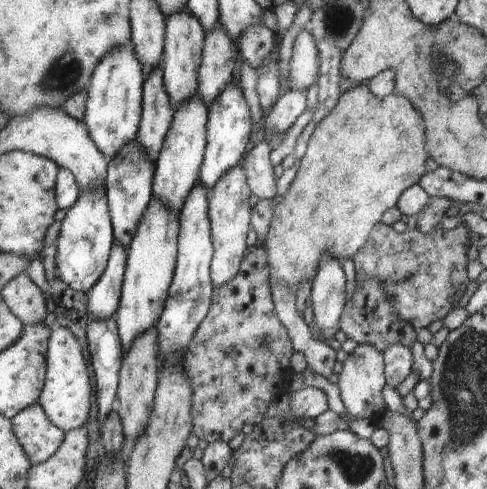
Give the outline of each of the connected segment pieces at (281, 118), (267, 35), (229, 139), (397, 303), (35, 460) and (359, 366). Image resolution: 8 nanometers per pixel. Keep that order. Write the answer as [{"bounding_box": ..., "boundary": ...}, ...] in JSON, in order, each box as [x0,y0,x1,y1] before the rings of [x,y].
[{"bounding_box":[264,89,307,142],"boundary":[[[288,89],[282,93],[271,110],[266,113],[264,141],[267,142],[274,131],[286,133],[294,121],[304,112],[306,105],[307,91]]]},{"bounding_box":[240,23,275,68],"boundary":[[[261,23],[251,24],[248,26],[248,32],[240,36],[240,51],[244,52],[243,57],[253,68],[269,57],[275,46],[274,33]]]},{"bounding_box":[199,81,252,190],"boundary":[[[232,81],[223,88],[209,108],[207,148],[203,156],[202,170],[199,172],[199,182],[208,190],[213,189],[224,174],[233,170],[238,162],[242,162],[242,152],[246,150],[250,138],[250,126],[252,122],[248,114],[248,104],[242,90]]]},{"bounding_box":[352,221,471,331],"boundary":[[[382,221],[380,228],[372,232],[372,240],[352,256],[355,274],[358,282],[362,279],[378,279],[379,283],[385,286],[387,297],[393,302],[394,308],[399,314],[399,318],[408,321],[416,331],[421,328],[428,328],[430,324],[436,324],[436,320],[444,320],[449,312],[460,308],[460,298],[466,292],[466,286],[471,281],[468,279],[466,264],[468,264],[468,247],[471,242],[471,232],[464,224],[459,224],[454,229],[432,229],[423,233],[420,229],[396,232],[391,225]]]},{"bounding_box":[11,402,64,467],"boundary":[[[39,402],[11,418],[11,425],[32,467],[46,463],[64,438],[64,431],[48,420]]]},{"bounding_box":[338,344,386,421],"boundary":[[[359,344],[354,351],[348,355],[343,355],[340,360],[341,371],[338,375],[338,392],[348,413],[354,418],[366,421],[372,418],[376,412],[382,412],[382,390],[384,390],[384,375],[386,370],[383,353],[374,345]]]}]

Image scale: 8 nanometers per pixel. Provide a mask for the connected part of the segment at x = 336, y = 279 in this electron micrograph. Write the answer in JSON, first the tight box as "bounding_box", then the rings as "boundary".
{"bounding_box":[309,255,346,340],"boundary":[[[326,255],[311,280],[309,300],[313,308],[313,322],[322,333],[322,340],[334,339],[340,315],[346,307],[346,278],[338,259]]]}

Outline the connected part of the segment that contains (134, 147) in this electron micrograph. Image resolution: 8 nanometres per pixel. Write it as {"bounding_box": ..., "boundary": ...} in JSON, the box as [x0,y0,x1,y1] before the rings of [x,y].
{"bounding_box":[105,140,156,250],"boundary":[[[137,140],[126,144],[118,154],[109,160],[105,180],[106,196],[114,231],[114,240],[123,244],[127,250],[138,221],[154,196],[154,180],[156,164],[151,161],[149,154],[141,147]]]}

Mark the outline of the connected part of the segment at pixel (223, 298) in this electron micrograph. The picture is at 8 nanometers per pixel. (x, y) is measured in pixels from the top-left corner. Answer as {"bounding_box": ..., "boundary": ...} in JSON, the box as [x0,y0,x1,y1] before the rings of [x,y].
{"bounding_box":[185,244,296,442],"boundary":[[[263,244],[249,246],[243,256],[242,266],[234,279],[230,279],[220,288],[215,288],[211,296],[212,312],[208,320],[200,323],[200,332],[196,332],[196,340],[192,340],[192,348],[185,350],[185,371],[192,379],[194,416],[196,436],[206,442],[236,440],[240,432],[244,432],[244,424],[256,424],[266,416],[268,408],[280,400],[280,396],[288,394],[292,384],[292,356],[296,356],[295,345],[290,333],[275,313],[275,303],[271,297],[267,250]]]}

